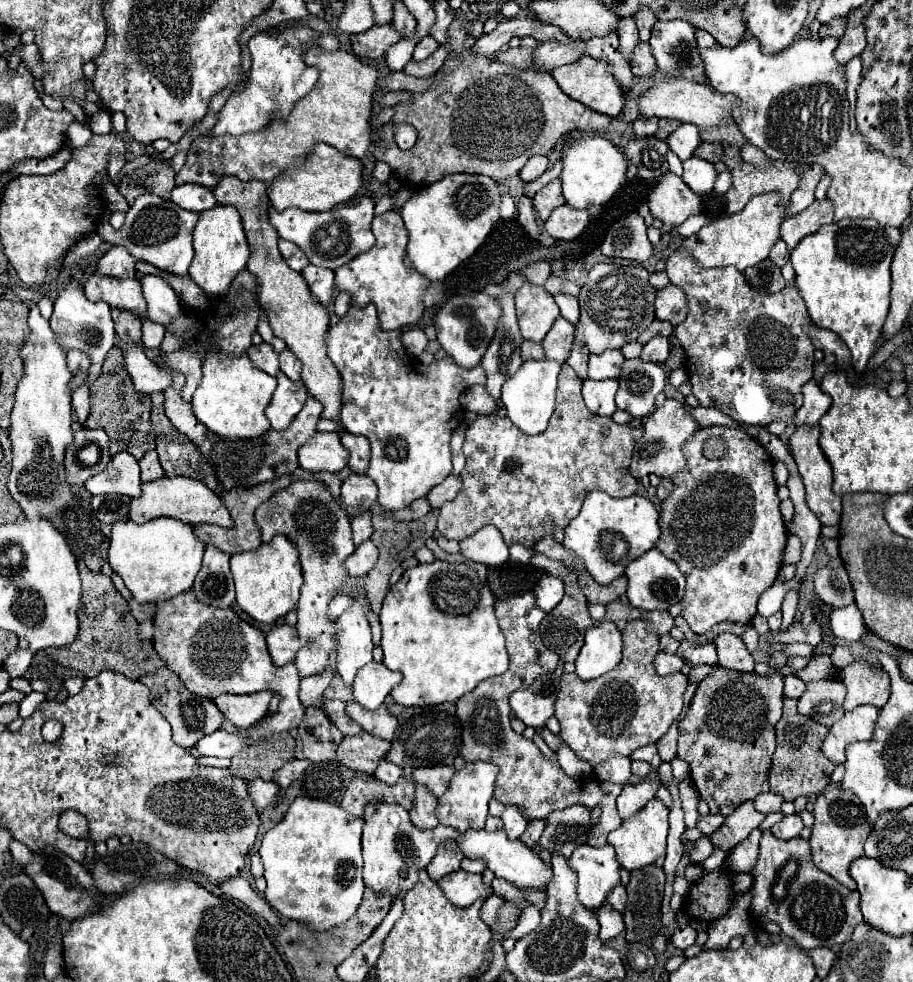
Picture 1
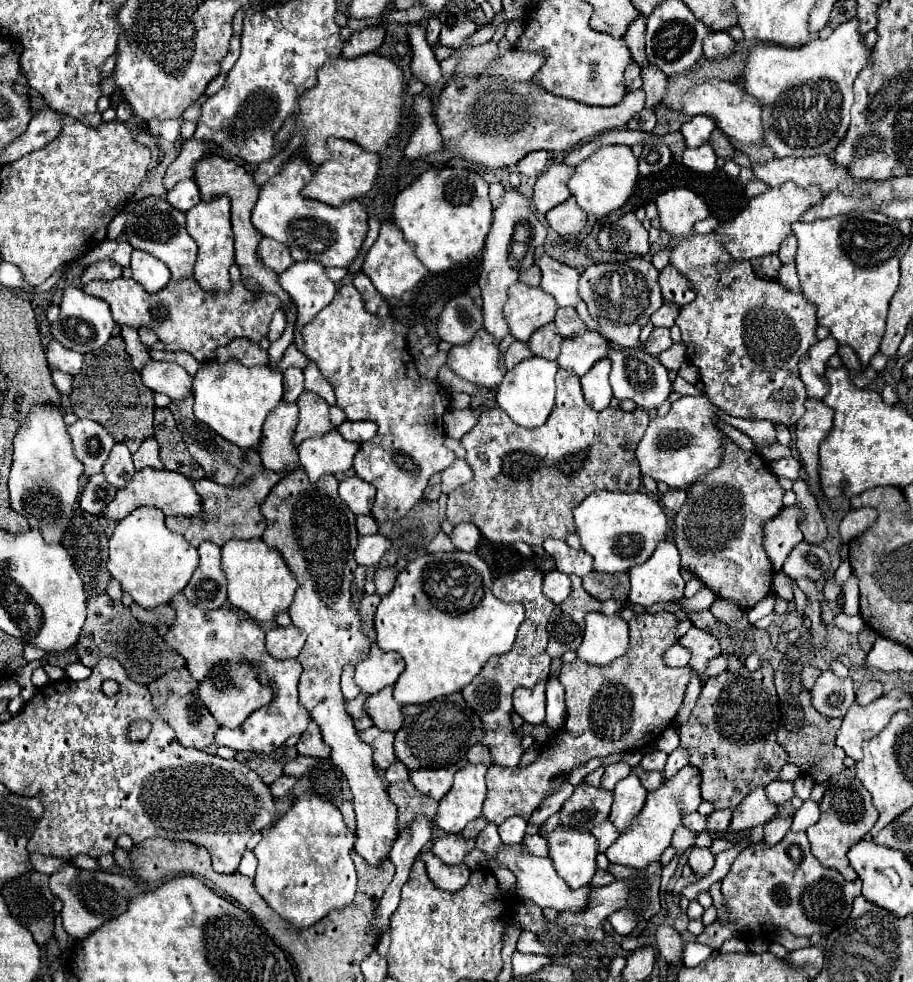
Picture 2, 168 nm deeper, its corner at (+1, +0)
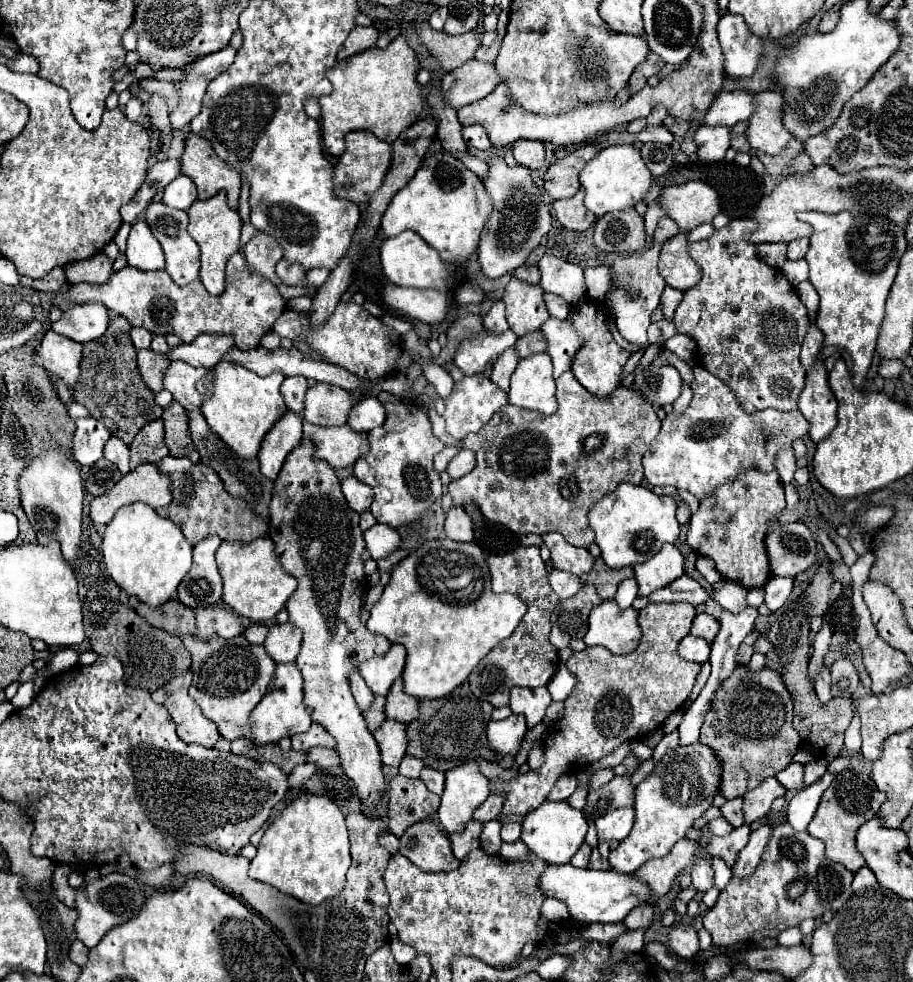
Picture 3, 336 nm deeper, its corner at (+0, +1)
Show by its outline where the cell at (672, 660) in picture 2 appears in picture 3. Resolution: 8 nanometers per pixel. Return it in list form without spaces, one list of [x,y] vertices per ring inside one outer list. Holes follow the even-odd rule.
[[[686,635],[680,645],[678,645],[678,653],[682,659],[686,661],[694,661],[694,663],[704,663],[710,655],[710,645],[704,639]]]

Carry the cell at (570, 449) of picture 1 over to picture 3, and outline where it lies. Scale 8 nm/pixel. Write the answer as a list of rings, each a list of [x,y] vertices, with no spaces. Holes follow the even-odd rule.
[[[566,371],[556,379],[556,397],[558,409],[548,417],[506,405],[492,415],[482,431],[470,433],[462,443],[476,453],[476,467],[472,473],[450,481],[448,493],[452,495],[454,505],[464,507],[466,503],[474,503],[490,523],[504,525],[516,535],[546,535],[558,531],[570,545],[588,547],[594,543],[594,533],[588,527],[586,511],[620,483],[642,483],[642,455],[656,439],[660,419],[656,417],[654,407],[638,391],[618,387],[606,397],[594,397],[576,381],[572,371]]]

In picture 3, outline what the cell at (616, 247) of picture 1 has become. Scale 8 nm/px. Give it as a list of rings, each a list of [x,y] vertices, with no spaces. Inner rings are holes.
[[[634,207],[606,213],[596,221],[594,243],[602,251],[638,253],[646,245],[644,219],[636,213]]]

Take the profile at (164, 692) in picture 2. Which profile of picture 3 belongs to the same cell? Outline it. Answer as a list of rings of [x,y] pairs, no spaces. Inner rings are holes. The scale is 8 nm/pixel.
[[[184,671],[182,675],[176,675],[174,679],[170,679],[170,683],[162,685],[158,691],[152,691],[152,699],[160,705],[164,705],[172,717],[172,721],[176,723],[176,731],[178,731],[178,737],[184,741],[184,743],[198,743],[198,745],[204,745],[204,747],[214,747],[214,743],[220,739],[220,733],[218,733],[218,727],[206,719],[202,715],[202,709],[198,707],[198,703],[190,697],[188,689],[190,689],[190,681],[192,681],[192,673],[190,671]]]

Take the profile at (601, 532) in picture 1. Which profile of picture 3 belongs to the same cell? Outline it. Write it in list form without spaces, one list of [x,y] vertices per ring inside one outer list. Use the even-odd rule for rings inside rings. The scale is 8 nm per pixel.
[[[620,483],[612,493],[590,507],[586,517],[590,521],[590,529],[596,533],[594,543],[600,547],[602,559],[612,569],[644,563],[656,555],[664,543],[674,543],[680,533],[680,525],[676,521],[676,501],[668,495],[658,497],[642,485]]]

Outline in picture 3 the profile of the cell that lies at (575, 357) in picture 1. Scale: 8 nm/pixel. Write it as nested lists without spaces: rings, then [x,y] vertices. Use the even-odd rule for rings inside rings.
[[[546,293],[546,307],[552,317],[562,319],[562,321],[568,317],[568,311],[570,311],[570,305],[562,297],[552,295],[552,293]]]

